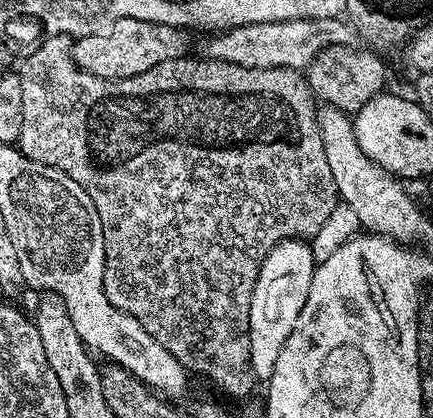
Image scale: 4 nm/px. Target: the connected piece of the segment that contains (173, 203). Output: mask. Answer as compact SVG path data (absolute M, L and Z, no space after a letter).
M48 34L35 49L25 53L28 55L24 63L18 67L22 84L22 132L18 148L30 160L58 168L58 172L66 172L70 180L78 180L78 184L86 188L86 196L94 200L94 208L98 208L102 220L104 291L110 304L134 316L134 320L138 320L138 324L142 324L142 328L150 332L150 336L154 336L170 356L179 360L186 371L209 378L222 393L232 398L244 398L258 382L248 365L250 300L254 296L258 272L266 256L279 242L287 242L289 238L313 238L338 204L334 175L330 173L326 148L322 148L322 136L316 123L318 102L308 87L307 77L300 70L286 67L242 68L207 56L185 56L166 60L166 64L150 68L150 72L138 72L138 76L106 80L78 68L72 58L73 43L67 34Z

